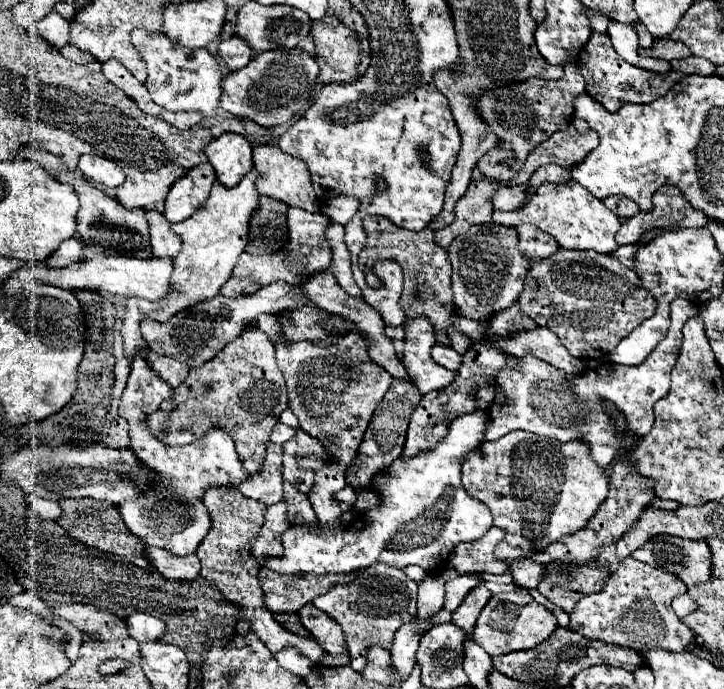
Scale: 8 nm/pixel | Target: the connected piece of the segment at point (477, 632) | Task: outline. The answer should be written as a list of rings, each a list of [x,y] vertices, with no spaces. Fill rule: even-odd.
[[[510,591],[492,595],[478,617],[478,625],[472,631],[472,639],[492,657],[514,651],[532,649],[552,635],[556,629],[556,617],[542,605],[538,605],[528,591]]]

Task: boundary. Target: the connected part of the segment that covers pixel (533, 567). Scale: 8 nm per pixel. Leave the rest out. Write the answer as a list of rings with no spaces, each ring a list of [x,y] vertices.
[[[516,561],[510,565],[510,571],[516,579],[516,589],[522,589],[522,587],[538,587],[540,583],[540,577],[542,577],[542,571],[540,571],[540,565],[534,563],[534,561]]]

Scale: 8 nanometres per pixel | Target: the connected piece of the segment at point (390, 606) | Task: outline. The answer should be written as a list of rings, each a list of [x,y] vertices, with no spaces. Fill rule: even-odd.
[[[374,565],[364,569],[364,573],[352,583],[334,585],[326,595],[316,597],[314,607],[324,611],[342,627],[350,649],[350,667],[362,671],[366,665],[368,647],[382,645],[384,649],[390,649],[398,627],[416,615],[416,589],[418,583],[408,579],[404,571],[388,565]]]

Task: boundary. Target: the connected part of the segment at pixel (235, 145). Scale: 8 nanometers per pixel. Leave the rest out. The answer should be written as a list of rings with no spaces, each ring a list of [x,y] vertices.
[[[224,133],[206,145],[206,155],[216,179],[224,187],[234,187],[252,169],[252,143],[238,133]]]

